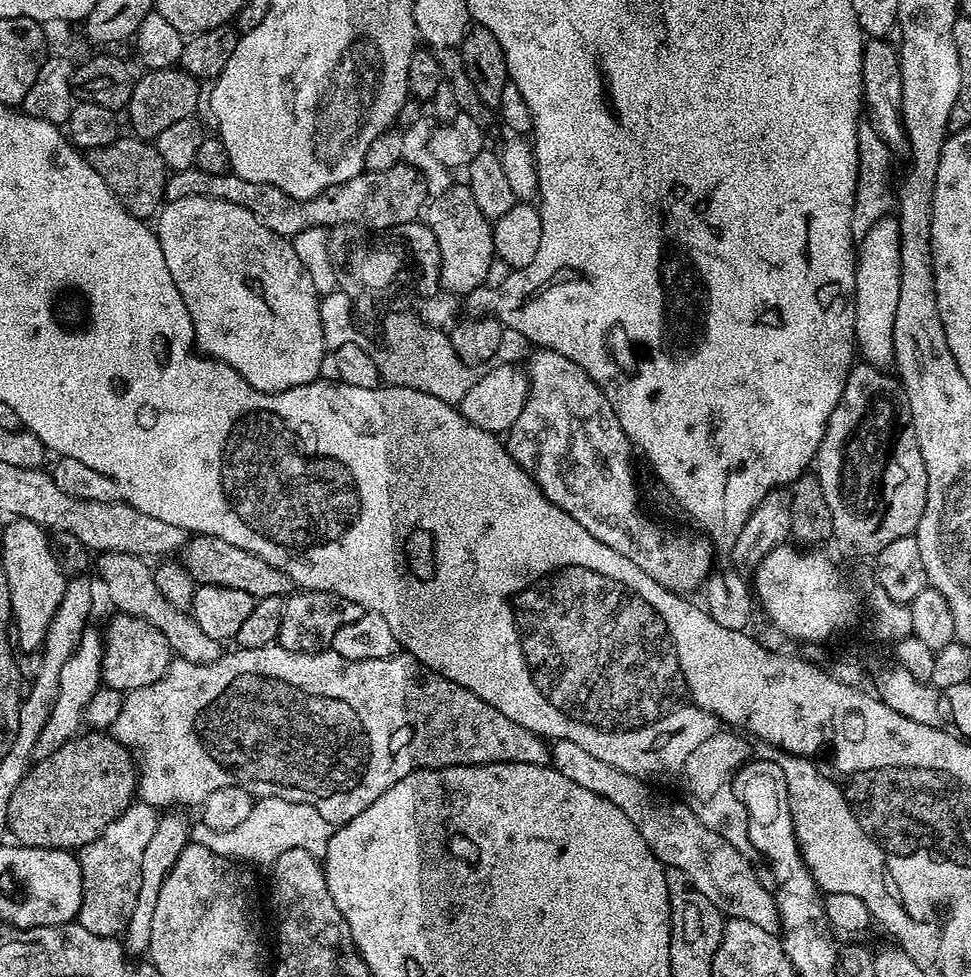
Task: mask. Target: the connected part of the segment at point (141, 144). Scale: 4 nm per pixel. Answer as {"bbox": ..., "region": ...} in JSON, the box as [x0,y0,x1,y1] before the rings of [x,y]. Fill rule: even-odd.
{"bbox":[87,135,170,221],"region":[[[121,135],[110,146],[87,149],[88,164],[106,182],[118,203],[139,220],[147,221],[148,216],[155,217],[165,203],[164,187],[170,172],[164,167],[162,154],[158,154],[155,143],[141,140],[135,135]]]}

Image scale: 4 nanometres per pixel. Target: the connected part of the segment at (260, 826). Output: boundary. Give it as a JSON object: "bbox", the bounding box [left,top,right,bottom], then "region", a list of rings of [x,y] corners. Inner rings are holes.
{"bbox":[190,796,333,866],"region":[[[266,796],[253,803],[250,818],[246,818],[246,822],[225,832],[210,830],[210,826],[200,822],[197,823],[197,828],[195,825],[191,829],[190,840],[193,844],[206,846],[206,850],[214,850],[219,856],[226,856],[237,862],[257,860],[258,863],[268,866],[282,854],[286,854],[286,850],[306,850],[312,856],[323,857],[333,831],[333,825],[328,824],[326,818],[322,818],[322,814],[314,810],[314,806]]]}

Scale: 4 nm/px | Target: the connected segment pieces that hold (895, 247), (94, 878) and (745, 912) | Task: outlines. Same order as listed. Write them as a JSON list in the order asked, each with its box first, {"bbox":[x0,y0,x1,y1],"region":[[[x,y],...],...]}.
[{"bbox":[856,214,900,370],"region":[[[889,214],[865,236],[859,237],[856,253],[856,342],[858,356],[865,364],[885,370],[893,367],[894,310],[898,310],[900,285],[900,221]]]},{"bbox":[78,802,159,936],"region":[[[133,802],[109,822],[97,840],[79,849],[82,904],[78,921],[91,934],[116,936],[123,933],[130,914],[134,914],[134,902],[138,902],[138,886],[142,882],[142,853],[159,821],[157,809],[143,802]]]},{"bbox":[550,741,780,932],"region":[[[555,741],[550,748],[550,764],[562,774],[566,774],[566,778],[570,778],[570,782],[578,782],[578,786],[586,786],[586,790],[614,802],[614,806],[618,806],[618,810],[622,810],[622,814],[626,814],[626,818],[630,818],[630,822],[634,822],[634,826],[638,826],[642,838],[646,838],[646,846],[650,846],[650,850],[654,850],[654,854],[659,858],[661,864],[685,872],[693,886],[702,890],[702,894],[706,894],[706,898],[710,898],[710,902],[714,902],[714,906],[724,913],[725,917],[754,922],[754,926],[762,926],[762,930],[767,932],[780,932],[780,911],[776,905],[775,895],[769,889],[767,892],[763,882],[756,877],[756,872],[752,869],[751,864],[753,861],[747,856],[738,854],[738,850],[734,850],[734,846],[730,846],[730,842],[726,842],[726,838],[714,834],[714,830],[707,828],[698,819],[696,813],[692,812],[679,799],[657,790],[647,780],[639,780],[618,770],[618,766],[610,766],[610,762],[602,762],[602,758],[594,758],[594,754],[582,750],[582,746],[576,745],[574,742]]]}]

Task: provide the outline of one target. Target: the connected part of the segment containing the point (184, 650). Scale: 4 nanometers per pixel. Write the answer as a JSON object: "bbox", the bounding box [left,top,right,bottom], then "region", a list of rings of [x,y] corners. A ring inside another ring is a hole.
{"bbox":[94,552,221,664],"region":[[[101,552],[95,557],[94,568],[95,564],[105,586],[108,587],[108,596],[116,607],[115,611],[142,618],[150,622],[150,626],[162,630],[162,634],[166,634],[166,642],[179,659],[195,664],[209,664],[221,656],[221,641],[208,637],[185,609],[175,608],[170,602],[166,602],[166,598],[162,598],[147,559],[126,552]]]}

